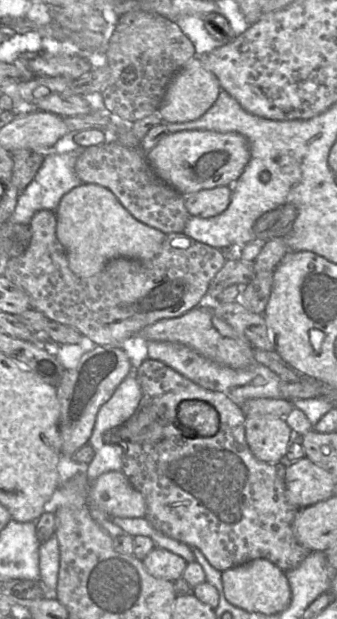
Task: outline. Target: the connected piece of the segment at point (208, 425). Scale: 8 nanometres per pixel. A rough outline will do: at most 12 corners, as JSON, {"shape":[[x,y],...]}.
{"shape":[[185,400],[178,420],[199,437],[220,427],[217,410],[203,400]]}

